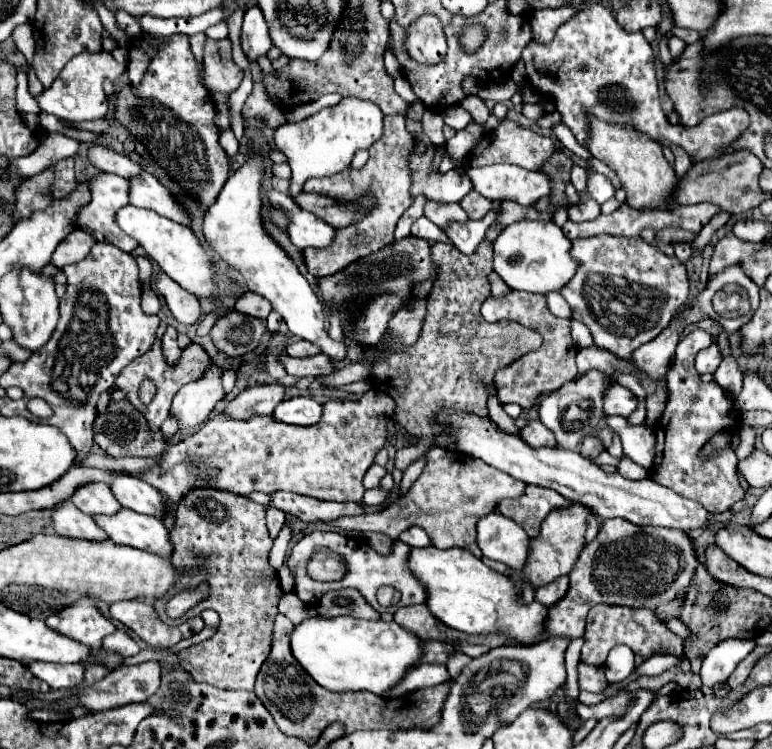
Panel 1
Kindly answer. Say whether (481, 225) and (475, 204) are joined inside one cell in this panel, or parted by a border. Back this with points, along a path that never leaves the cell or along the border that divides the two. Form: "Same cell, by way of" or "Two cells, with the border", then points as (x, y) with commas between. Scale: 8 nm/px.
Two cells, with the border (469, 220), (478, 220), (482, 219), (482, 217), (485, 217), (486, 213), (488, 213), (488, 211), (490, 211), (491, 209), (491, 200)

